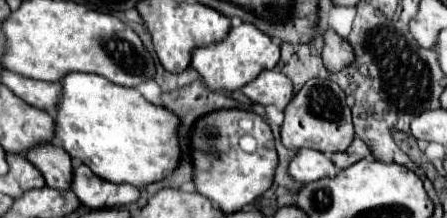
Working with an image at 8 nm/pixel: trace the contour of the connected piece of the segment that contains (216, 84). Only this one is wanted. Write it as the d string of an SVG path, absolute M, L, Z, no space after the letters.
M241 23L239 27L231 27L227 37L219 43L197 47L191 55L191 67L203 77L211 91L227 89L237 91L245 83L253 81L263 69L273 69L279 61L279 45L271 41L269 35L259 31L253 23Z

